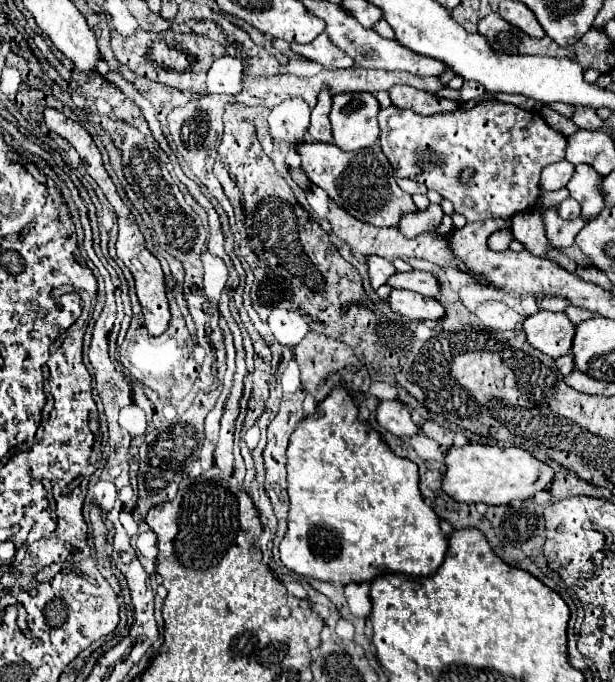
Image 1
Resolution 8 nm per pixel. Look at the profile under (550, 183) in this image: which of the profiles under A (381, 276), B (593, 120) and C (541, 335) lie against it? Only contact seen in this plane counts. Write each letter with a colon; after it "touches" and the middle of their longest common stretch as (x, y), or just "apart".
A: apart
B: apart
C: apart

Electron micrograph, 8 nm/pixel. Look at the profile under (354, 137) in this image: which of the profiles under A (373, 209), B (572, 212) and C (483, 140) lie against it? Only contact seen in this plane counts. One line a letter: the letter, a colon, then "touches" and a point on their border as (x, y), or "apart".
A: touches (352, 150)
B: apart
C: touches (379, 126)

